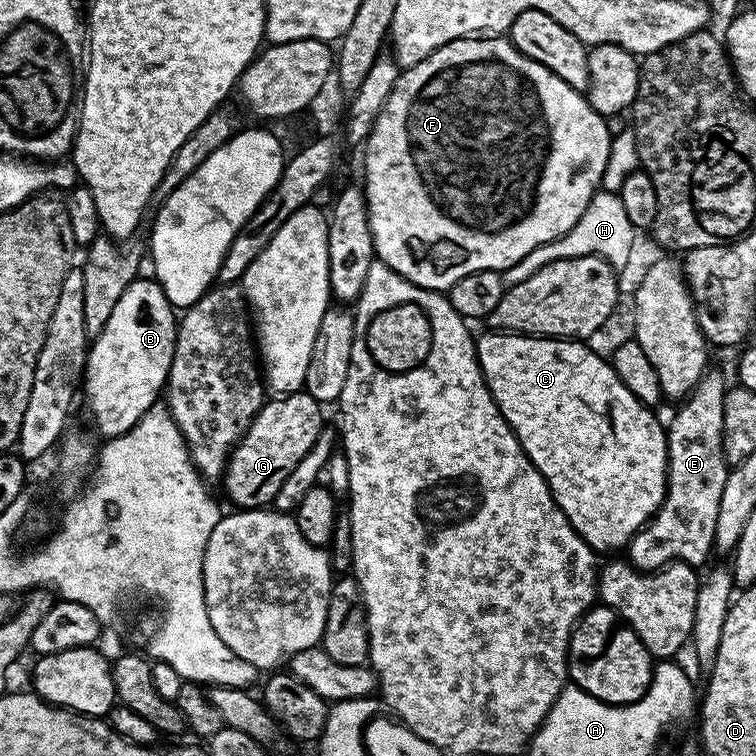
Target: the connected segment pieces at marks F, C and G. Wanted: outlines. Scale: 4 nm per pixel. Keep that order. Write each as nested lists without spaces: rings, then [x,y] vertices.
[[[469,38],[455,40],[434,50],[422,62],[401,71],[390,98],[386,98],[386,106],[382,106],[362,148],[362,187],[368,203],[368,221],[376,256],[410,283],[433,290],[450,289],[454,282],[458,282],[458,278],[466,278],[466,274],[474,274],[478,270],[500,272],[514,266],[519,260],[524,260],[526,254],[554,242],[559,236],[565,236],[574,222],[582,218],[592,195],[601,187],[610,158],[613,133],[608,132],[608,124],[609,121],[599,116],[581,93],[575,92],[566,82],[562,82],[562,78],[546,70],[546,66],[526,58],[514,47],[511,39]]]
[[[499,330],[485,331],[484,337],[476,340],[476,361],[484,371],[484,381],[488,383],[490,394],[500,408],[505,422],[512,427],[514,435],[520,439],[525,454],[532,465],[540,471],[542,478],[548,483],[556,505],[566,514],[570,526],[592,547],[597,554],[608,552],[611,548],[623,549],[628,541],[655,516],[664,501],[664,490],[668,487],[668,433],[665,425],[655,416],[653,409],[644,404],[618,378],[618,374],[607,359],[604,360],[592,348],[587,348],[580,338],[549,338],[547,336],[525,336]]]
[[[289,392],[283,398],[272,399],[254,417],[226,461],[224,488],[240,510],[271,505],[290,470],[312,449],[325,427],[322,406],[308,392]]]

